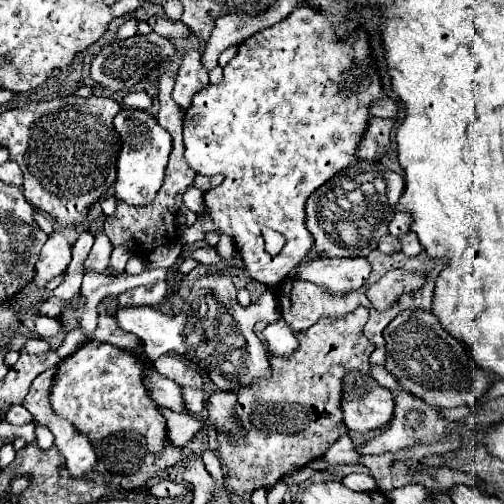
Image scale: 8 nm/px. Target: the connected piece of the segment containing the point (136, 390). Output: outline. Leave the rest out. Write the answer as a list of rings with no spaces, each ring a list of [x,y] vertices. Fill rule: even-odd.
[[[90,340],[58,364],[50,394],[54,414],[86,434],[92,444],[108,438],[112,430],[134,430],[146,438],[152,454],[160,454],[168,438],[168,426],[144,386],[146,368],[148,362],[142,356],[108,342]]]

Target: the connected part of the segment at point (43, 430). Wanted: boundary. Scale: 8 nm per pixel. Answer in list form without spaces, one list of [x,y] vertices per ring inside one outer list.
[[[36,424],[35,434],[38,446],[44,450],[50,448],[50,443],[54,443],[53,434],[45,426]]]

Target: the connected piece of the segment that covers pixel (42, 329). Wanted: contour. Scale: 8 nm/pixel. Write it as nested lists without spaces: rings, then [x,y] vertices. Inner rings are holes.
[[[38,316],[36,320],[36,332],[40,338],[52,338],[58,332],[60,328],[64,326],[60,318],[50,318],[50,316]]]

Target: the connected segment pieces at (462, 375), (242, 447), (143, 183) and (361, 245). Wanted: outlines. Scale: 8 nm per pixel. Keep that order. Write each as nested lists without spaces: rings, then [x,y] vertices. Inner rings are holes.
[[[406,310],[400,312],[384,330],[386,340],[386,352],[388,362],[386,368],[392,372],[404,388],[408,388],[414,396],[422,398],[430,406],[436,408],[454,408],[468,404],[472,406],[480,396],[484,396],[486,386],[490,382],[490,376],[484,376],[472,360],[468,360],[468,352],[464,352],[464,344],[458,340],[452,340],[448,332],[444,332],[440,320],[432,312],[418,312],[418,310]],[[420,352],[430,352],[430,362],[396,362],[406,360],[410,356],[420,356]]]
[[[360,306],[352,314],[340,320],[324,318],[318,320],[312,328],[298,334],[300,348],[290,358],[280,358],[270,354],[272,364],[272,380],[256,380],[256,384],[250,384],[248,388],[240,388],[238,392],[238,404],[236,412],[246,428],[244,440],[230,442],[228,436],[218,434],[220,442],[220,458],[228,466],[230,482],[226,488],[232,494],[238,494],[242,498],[250,498],[250,492],[254,488],[266,488],[270,490],[286,472],[292,472],[314,458],[322,456],[330,444],[334,444],[340,436],[346,434],[344,424],[344,412],[342,412],[342,394],[344,394],[344,376],[350,372],[370,374],[368,358],[374,350],[374,344],[362,334],[364,324],[368,322],[368,308]]]
[[[122,108],[114,118],[114,128],[122,138],[122,150],[116,162],[118,176],[114,184],[114,196],[130,206],[146,206],[156,198],[158,190],[162,188],[164,168],[172,152],[172,136],[156,122],[150,112],[134,108]]]
[[[366,162],[348,168],[330,180],[316,192],[316,196],[308,198],[306,204],[306,228],[316,238],[316,252],[320,258],[344,258],[344,256],[368,256],[378,248],[382,236],[388,234],[388,224],[396,212],[396,204],[404,192],[404,178],[382,162]],[[362,182],[366,182],[366,196],[360,190]]]

